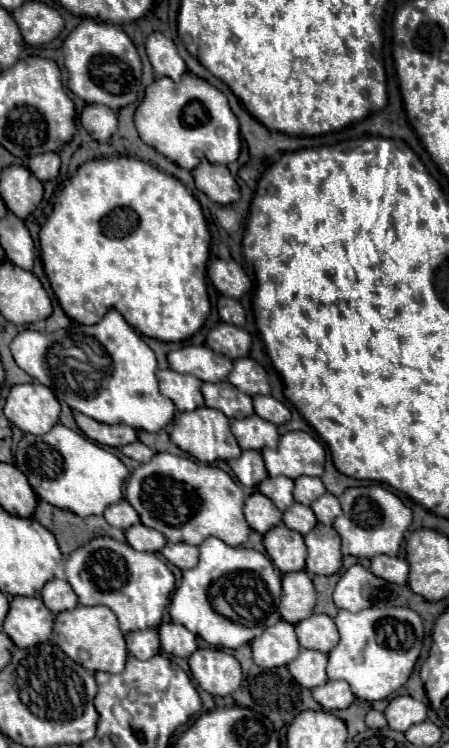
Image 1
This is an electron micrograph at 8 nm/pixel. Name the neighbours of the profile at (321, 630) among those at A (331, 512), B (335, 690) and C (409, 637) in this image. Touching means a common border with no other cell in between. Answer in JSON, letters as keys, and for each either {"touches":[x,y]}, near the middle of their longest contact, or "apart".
{"A":"apart","B":"apart","C":{"touches":[339,636]}}

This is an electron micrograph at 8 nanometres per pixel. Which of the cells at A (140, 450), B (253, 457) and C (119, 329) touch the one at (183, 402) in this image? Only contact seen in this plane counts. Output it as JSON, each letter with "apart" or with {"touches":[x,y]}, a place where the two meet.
{"A":"apart","B":"apart","C":{"touches":[162,393]}}

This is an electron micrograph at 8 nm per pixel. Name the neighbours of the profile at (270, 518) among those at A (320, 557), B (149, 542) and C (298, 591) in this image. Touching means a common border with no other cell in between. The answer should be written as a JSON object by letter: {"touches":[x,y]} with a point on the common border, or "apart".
{"A":"apart","B":"apart","C":"apart"}

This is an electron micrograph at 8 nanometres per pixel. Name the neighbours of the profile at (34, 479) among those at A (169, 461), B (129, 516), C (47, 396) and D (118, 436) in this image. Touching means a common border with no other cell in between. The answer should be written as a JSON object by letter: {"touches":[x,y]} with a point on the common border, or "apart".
{"A":{"touches":[123,485]},"B":{"touches":[112,504]},"C":{"touches":[41,433]},"D":{"touches":[90,438]}}

